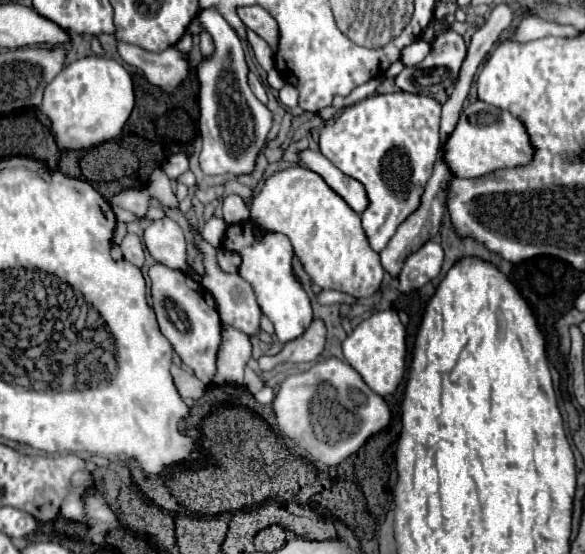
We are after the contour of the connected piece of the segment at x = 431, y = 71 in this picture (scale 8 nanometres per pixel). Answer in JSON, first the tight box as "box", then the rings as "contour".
{"box":[396,29,466,95],"contour":[[[450,29],[434,41],[428,57],[420,65],[406,67],[396,77],[396,85],[408,93],[436,95],[456,83],[464,57],[466,43],[462,35]]]}

